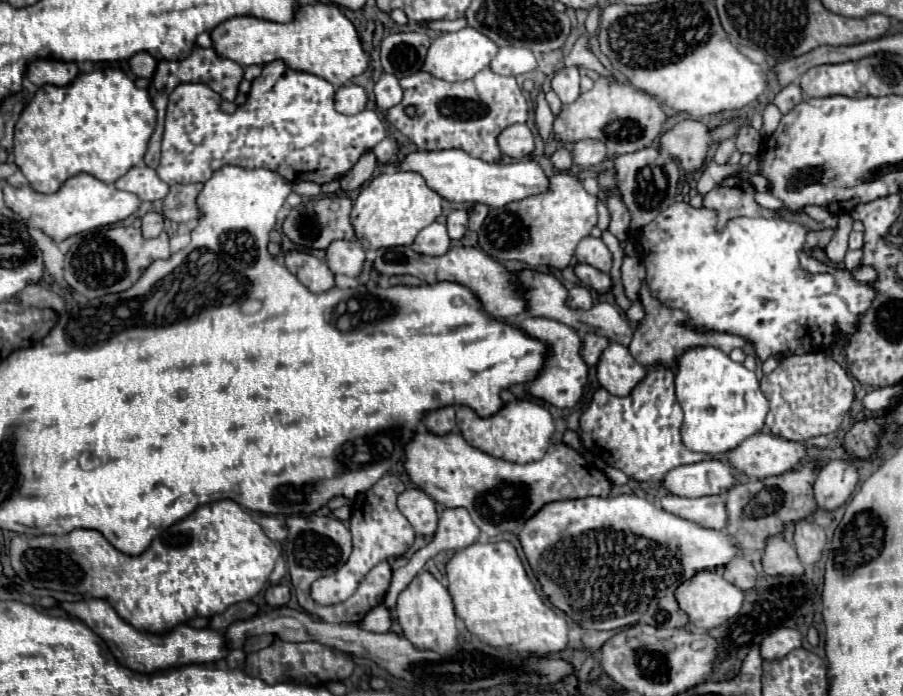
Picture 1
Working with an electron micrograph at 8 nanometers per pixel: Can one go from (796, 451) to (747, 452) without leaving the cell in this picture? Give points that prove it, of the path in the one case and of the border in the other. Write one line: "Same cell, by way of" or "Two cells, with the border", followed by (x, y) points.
Same cell, by way of (748, 450)

